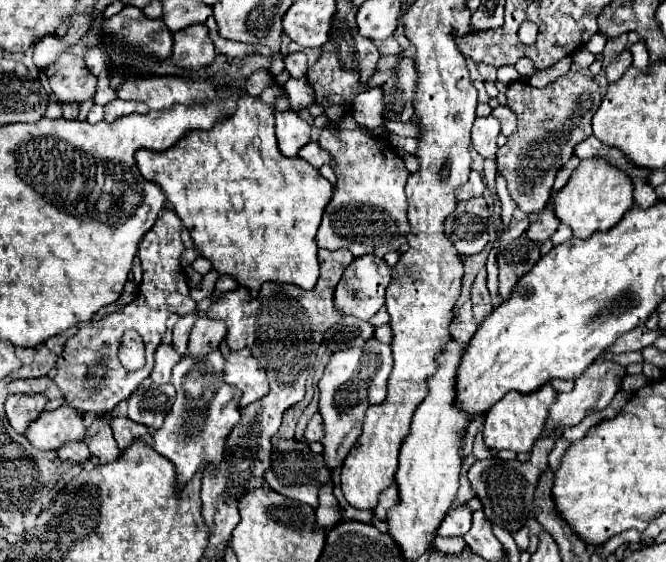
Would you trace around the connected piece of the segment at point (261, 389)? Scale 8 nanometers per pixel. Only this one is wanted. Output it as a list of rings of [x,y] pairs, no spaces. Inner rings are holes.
[[[248,347],[226,353],[224,379],[226,379],[226,383],[230,383],[242,391],[240,407],[262,399],[270,389],[266,371],[262,371],[262,365],[258,363],[258,359],[254,359],[250,355]]]

